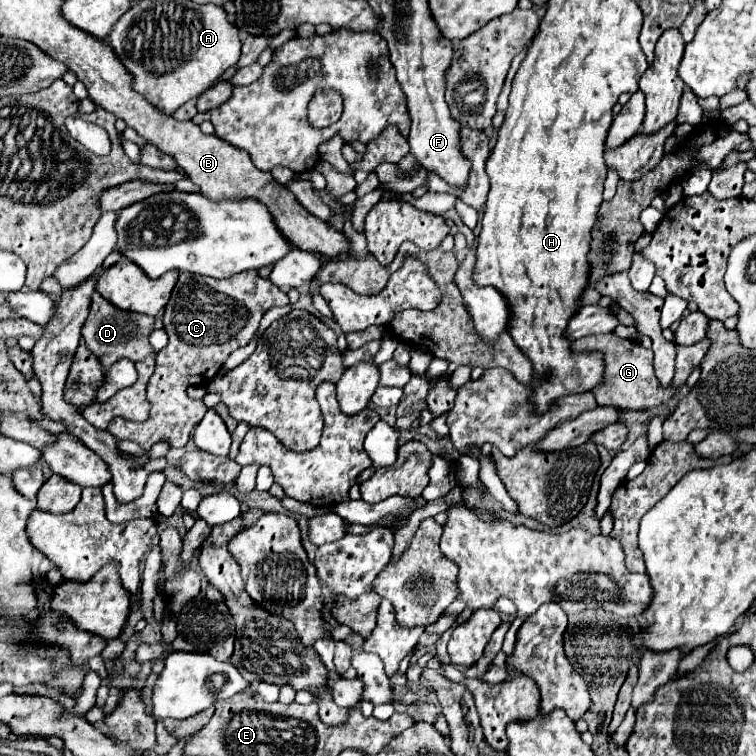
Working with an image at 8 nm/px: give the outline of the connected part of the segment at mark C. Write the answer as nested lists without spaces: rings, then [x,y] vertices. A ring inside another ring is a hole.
[[[243,271],[221,281],[193,273],[179,273],[179,281],[173,287],[163,315],[163,329],[169,335],[169,345],[157,353],[157,367],[147,385],[151,415],[143,423],[113,419],[107,431],[115,439],[129,439],[139,443],[145,451],[159,441],[167,441],[169,447],[185,447],[191,429],[203,419],[208,410],[204,405],[202,407],[202,401],[190,399],[187,389],[191,385],[205,385],[215,379],[223,361],[235,349],[251,343],[263,313],[273,305],[287,303],[287,293],[269,283],[269,279],[261,279],[257,271]]]

